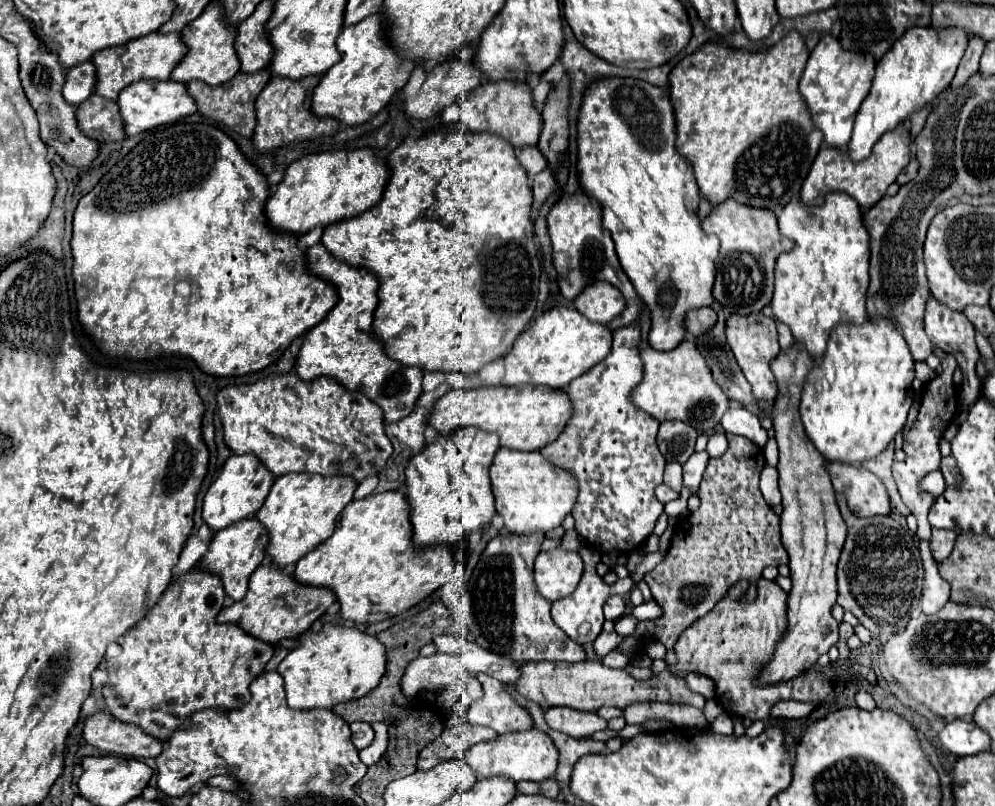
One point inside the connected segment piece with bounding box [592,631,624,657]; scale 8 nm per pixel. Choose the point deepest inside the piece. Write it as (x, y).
(606, 642)

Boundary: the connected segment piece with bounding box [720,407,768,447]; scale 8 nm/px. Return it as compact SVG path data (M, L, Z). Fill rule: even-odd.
M742 407L740 409L728 409L720 423L722 423L726 433L742 435L760 447L764 447L768 441L768 435L766 435L764 427L760 425L758 417L754 413L750 413L748 409L742 409Z

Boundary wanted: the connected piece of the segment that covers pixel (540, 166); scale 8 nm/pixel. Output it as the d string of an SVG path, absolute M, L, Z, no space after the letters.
M524 147L518 153L518 161L522 165L522 169L528 173L528 177L532 179L534 175L538 175L538 171L546 169L546 159L544 155L538 151L538 147Z

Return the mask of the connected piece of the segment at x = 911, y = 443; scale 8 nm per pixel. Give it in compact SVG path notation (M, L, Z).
M946 355L946 359L942 359L940 367L942 367L942 373L934 381L930 381L926 385L926 391L924 391L924 397L922 397L922 407L920 407L920 413L918 413L916 425L914 425L914 429L910 429L908 437L904 439L906 461L892 465L892 475L894 475L894 481L898 485L898 491L902 495L902 501L912 511L912 515L918 519L918 533L916 535L920 539L926 539L926 541L930 539L930 529L932 529L930 523L928 523L928 509L934 503L934 499L928 493L922 493L918 489L918 483L920 483L920 479L926 473L938 469L940 457L942 457L940 455L940 449L938 449L938 441L942 439L946 427L952 423L952 419L958 413L958 393L956 393L954 381L952 381L952 375L954 375L958 363L950 355Z

